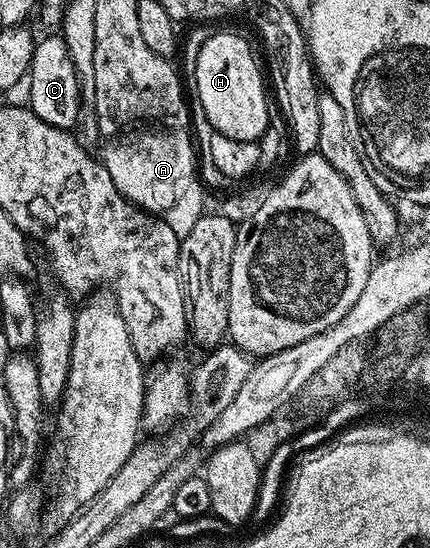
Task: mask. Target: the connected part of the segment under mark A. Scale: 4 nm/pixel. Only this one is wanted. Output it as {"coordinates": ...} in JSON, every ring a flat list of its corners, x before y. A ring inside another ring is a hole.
{"coordinates":[[140,131,124,133,113,138,104,147,102,162,110,173,114,185,118,185,118,193,122,193,136,207,153,213,165,213,181,196,183,189,191,179,197,178,196,151,192,148,192,139,184,131]]}

